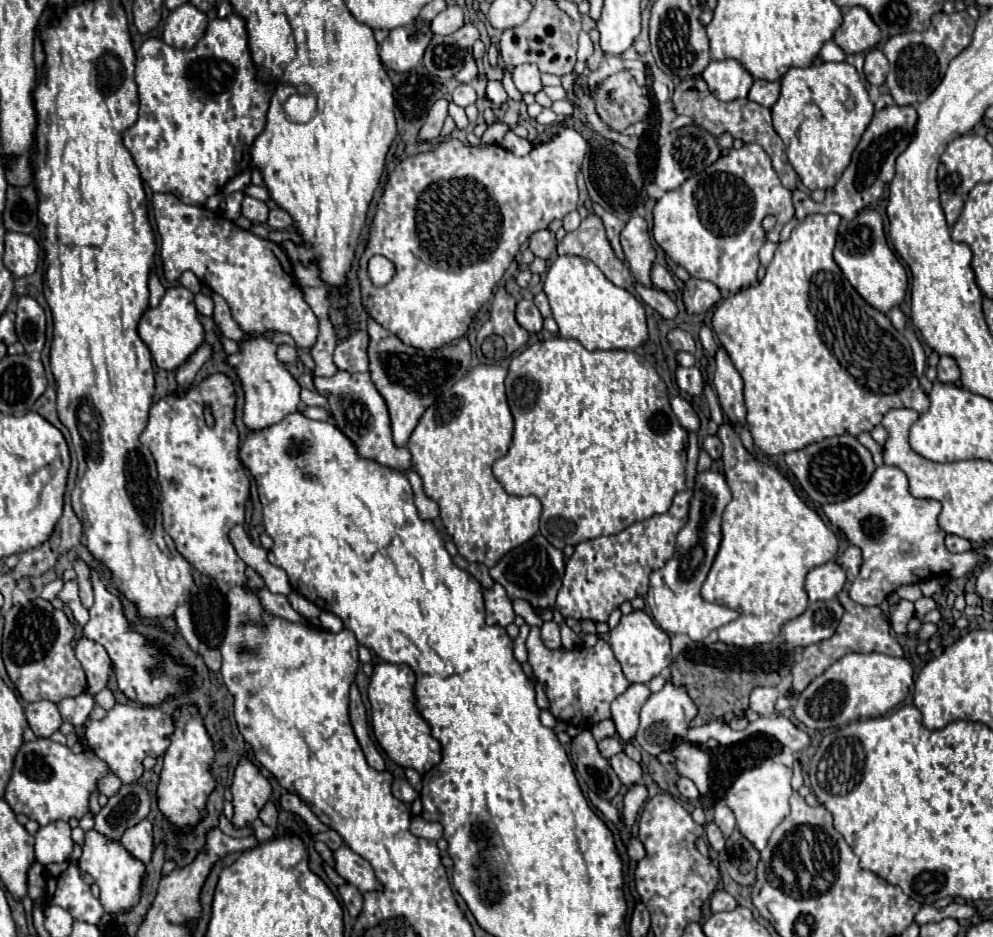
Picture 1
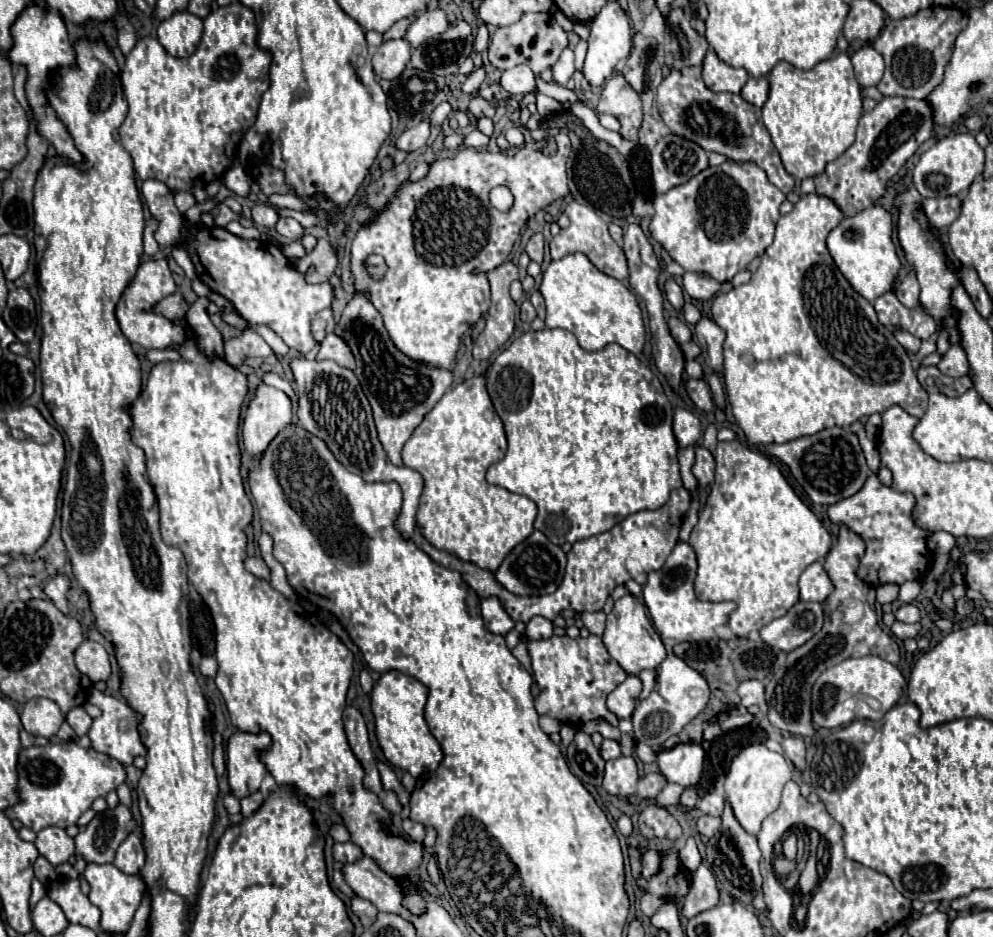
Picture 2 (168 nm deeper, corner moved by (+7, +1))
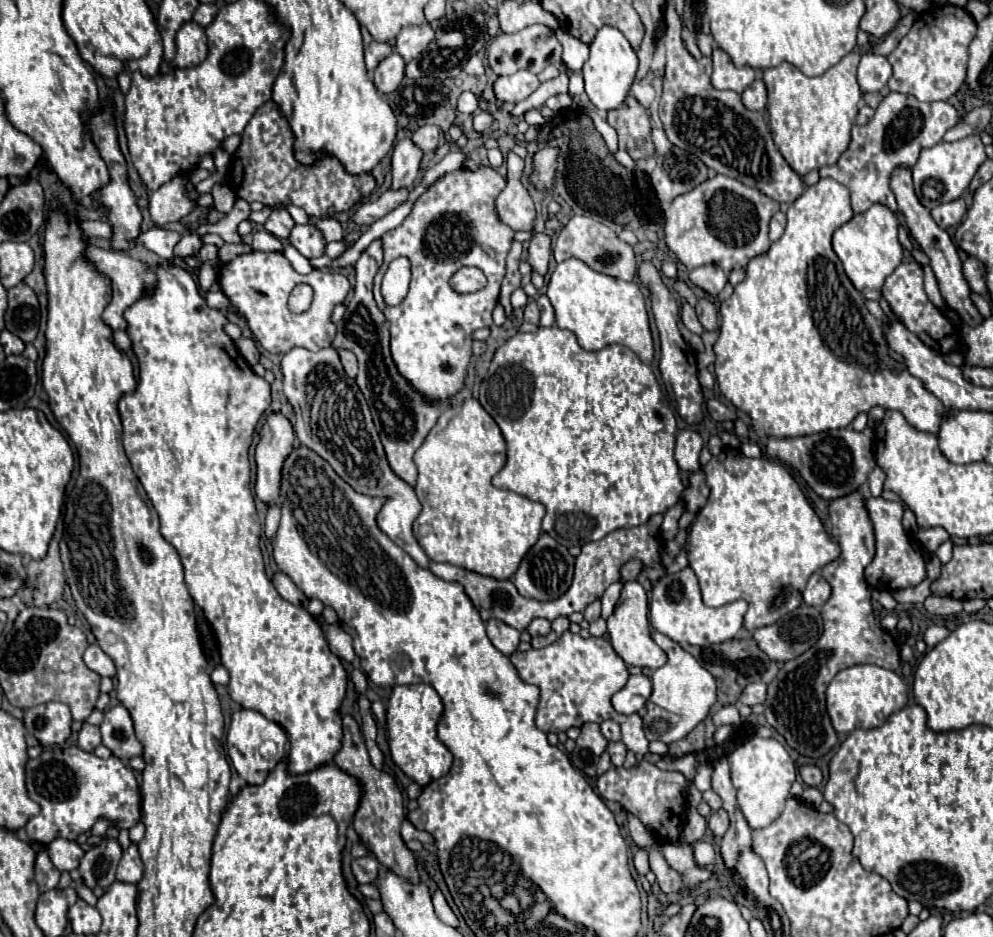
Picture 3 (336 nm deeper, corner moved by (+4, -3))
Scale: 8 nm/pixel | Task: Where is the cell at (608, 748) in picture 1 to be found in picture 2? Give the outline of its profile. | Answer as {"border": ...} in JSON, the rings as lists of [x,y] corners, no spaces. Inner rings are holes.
{"border":[[[604,739],[602,745],[600,745],[600,755],[602,755],[604,761],[608,761],[608,759],[616,759],[616,757],[622,755],[622,753],[620,753],[620,745],[618,745],[616,741]]]}

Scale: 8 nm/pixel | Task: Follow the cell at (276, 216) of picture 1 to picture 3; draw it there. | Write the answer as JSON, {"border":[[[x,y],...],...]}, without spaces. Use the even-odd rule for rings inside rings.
{"border":[[[313,223],[295,225],[293,231],[291,231],[289,241],[291,241],[291,245],[293,245],[301,255],[305,255],[307,259],[321,257],[321,255],[325,253],[325,247],[327,247],[325,235],[323,235],[321,229],[317,229]]]}

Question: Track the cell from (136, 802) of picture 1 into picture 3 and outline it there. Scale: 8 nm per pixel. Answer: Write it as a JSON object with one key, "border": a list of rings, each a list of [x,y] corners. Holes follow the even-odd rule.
{"border":[[[103,839],[95,849],[87,851],[83,857],[83,863],[79,865],[79,873],[83,883],[93,889],[93,887],[103,887],[107,889],[115,881],[115,869],[121,859],[121,847],[117,839]]]}

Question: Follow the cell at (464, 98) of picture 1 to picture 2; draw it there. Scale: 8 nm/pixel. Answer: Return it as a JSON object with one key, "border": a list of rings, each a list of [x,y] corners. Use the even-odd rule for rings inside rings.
{"border":[[[444,101],[444,103],[440,103],[434,111],[432,111],[432,115],[430,115],[430,121],[432,121],[432,125],[438,125],[438,123],[444,123],[446,119],[448,119],[448,115],[450,115],[450,111],[452,111],[452,105],[448,103],[448,101]]]}

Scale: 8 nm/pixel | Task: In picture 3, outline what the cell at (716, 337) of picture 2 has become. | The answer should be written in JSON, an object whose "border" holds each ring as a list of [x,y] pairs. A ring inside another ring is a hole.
{"border":[[[699,299],[697,305],[695,305],[695,311],[697,311],[697,317],[699,317],[699,321],[703,323],[703,327],[707,331],[717,329],[717,309],[715,309],[715,305],[711,301]]]}

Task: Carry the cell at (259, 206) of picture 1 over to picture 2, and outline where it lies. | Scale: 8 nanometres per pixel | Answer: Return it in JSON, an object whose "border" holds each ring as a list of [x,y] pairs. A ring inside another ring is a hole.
{"border":[[[256,203],[252,207],[252,219],[258,227],[266,227],[266,229],[272,229],[276,225],[276,219],[278,219],[278,213],[276,213],[276,207],[268,205],[268,203]]]}

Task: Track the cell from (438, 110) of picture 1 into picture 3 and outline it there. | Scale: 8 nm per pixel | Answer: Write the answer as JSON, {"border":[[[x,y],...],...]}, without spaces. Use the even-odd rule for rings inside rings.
{"border":[[[403,139],[397,143],[393,151],[393,183],[391,189],[411,189],[419,175],[421,149],[413,145],[411,139]]]}

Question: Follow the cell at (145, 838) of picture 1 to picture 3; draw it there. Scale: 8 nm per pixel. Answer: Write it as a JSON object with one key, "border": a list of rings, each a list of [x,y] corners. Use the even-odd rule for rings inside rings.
{"border":[[[131,845],[121,861],[119,861],[119,867],[117,867],[117,881],[123,881],[123,883],[139,883],[143,877],[143,861],[139,857],[139,851],[137,851],[137,845]]]}

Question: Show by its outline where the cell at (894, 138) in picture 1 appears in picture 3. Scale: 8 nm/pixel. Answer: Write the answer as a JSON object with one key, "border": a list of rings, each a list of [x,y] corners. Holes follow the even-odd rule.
{"border":[[[887,93],[879,107],[875,109],[875,117],[867,127],[853,127],[851,129],[851,143],[841,153],[835,165],[821,167],[819,173],[823,177],[833,177],[841,185],[845,185],[851,193],[851,205],[855,213],[867,211],[873,203],[887,205],[897,217],[901,215],[895,195],[889,189],[891,171],[899,165],[913,167],[919,159],[919,151],[923,147],[933,147],[939,143],[947,129],[961,123],[963,115],[947,101],[929,101],[923,103],[913,95],[903,93]]]}

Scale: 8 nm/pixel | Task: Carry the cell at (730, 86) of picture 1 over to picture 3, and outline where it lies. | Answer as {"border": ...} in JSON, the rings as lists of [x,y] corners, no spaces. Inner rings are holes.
{"border":[[[719,47],[713,49],[711,83],[715,89],[731,89],[731,91],[741,93],[753,81],[755,81],[755,71],[749,65],[735,67],[731,57],[723,49],[719,49]]]}

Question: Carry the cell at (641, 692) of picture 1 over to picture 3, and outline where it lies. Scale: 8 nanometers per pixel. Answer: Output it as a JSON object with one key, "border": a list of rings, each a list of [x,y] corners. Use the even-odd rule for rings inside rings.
{"border":[[[631,675],[627,685],[613,695],[613,707],[617,713],[637,713],[639,709],[645,707],[647,699],[651,695],[651,679],[641,675]]]}

